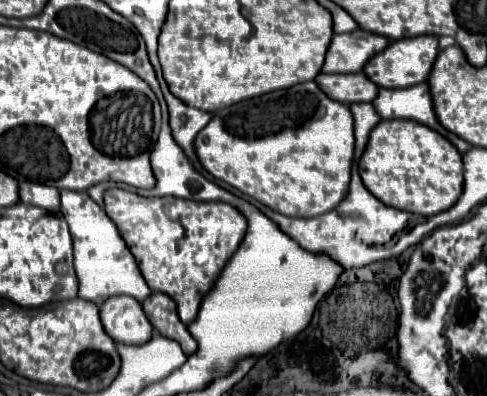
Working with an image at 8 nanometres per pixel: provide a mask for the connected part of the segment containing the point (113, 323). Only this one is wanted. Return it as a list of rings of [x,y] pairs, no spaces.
[[[111,296],[103,302],[101,322],[105,332],[121,344],[145,344],[153,334],[141,304],[131,296]]]

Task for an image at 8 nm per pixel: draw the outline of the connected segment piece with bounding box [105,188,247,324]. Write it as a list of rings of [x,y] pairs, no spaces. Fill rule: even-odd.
[[[121,188],[107,190],[105,200],[107,216],[117,224],[149,288],[171,296],[183,324],[191,324],[205,294],[239,248],[247,232],[245,216],[227,202],[193,202],[175,196],[143,198]]]

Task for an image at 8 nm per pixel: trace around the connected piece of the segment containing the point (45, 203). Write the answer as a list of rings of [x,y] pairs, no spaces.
[[[21,184],[19,186],[19,200],[31,206],[47,208],[51,212],[57,212],[61,202],[59,202],[59,190],[45,186],[45,184]]]

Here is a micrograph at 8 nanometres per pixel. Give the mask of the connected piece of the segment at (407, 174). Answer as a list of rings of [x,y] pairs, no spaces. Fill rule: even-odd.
[[[381,120],[359,162],[367,190],[383,204],[421,216],[451,208],[463,192],[463,162],[459,150],[441,134],[414,120]]]

